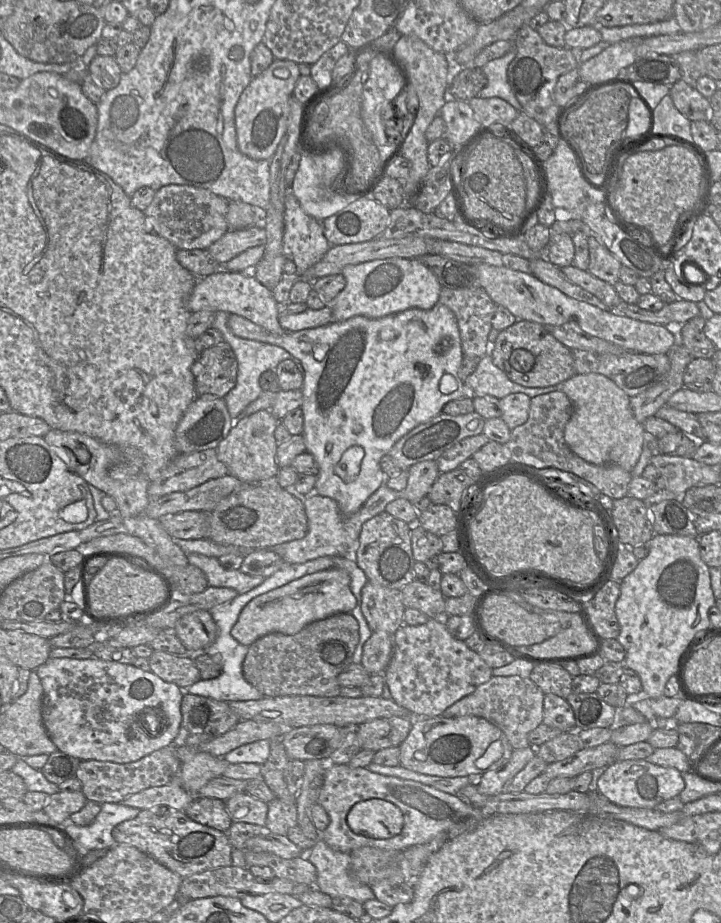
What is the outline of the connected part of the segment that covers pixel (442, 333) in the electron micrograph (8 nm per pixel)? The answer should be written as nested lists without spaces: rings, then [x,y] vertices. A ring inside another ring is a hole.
[[[440,302],[429,310],[411,308],[378,319],[354,316],[342,322],[282,335],[271,333],[233,313],[229,314],[227,325],[239,338],[279,346],[293,358],[300,360],[304,368],[301,406],[304,427],[303,433],[297,435],[303,435],[306,451],[311,453],[318,463],[314,492],[335,500],[344,515],[357,512],[386,482],[387,476],[380,467],[380,460],[400,438],[442,413],[448,402],[471,396],[467,385],[459,377],[464,354],[458,323],[454,313]],[[418,364],[425,368],[424,372],[421,372]],[[351,446],[361,446],[364,449],[364,457],[356,479],[347,481],[340,461],[344,452]]]

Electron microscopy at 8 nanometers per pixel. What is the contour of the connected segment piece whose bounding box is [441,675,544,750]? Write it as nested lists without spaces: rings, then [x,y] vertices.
[[[492,676],[468,696],[448,707],[441,716],[458,718],[476,716],[497,726],[507,737],[513,750],[530,746],[528,734],[543,722],[543,691],[530,679],[513,676]]]

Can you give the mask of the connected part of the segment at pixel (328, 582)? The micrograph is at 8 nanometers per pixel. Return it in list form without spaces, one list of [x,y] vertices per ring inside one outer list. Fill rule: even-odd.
[[[322,570],[261,594],[242,609],[231,635],[240,644],[250,646],[271,633],[293,635],[315,621],[335,614],[351,613],[356,606],[356,598],[350,589],[350,581],[349,574],[344,570]]]

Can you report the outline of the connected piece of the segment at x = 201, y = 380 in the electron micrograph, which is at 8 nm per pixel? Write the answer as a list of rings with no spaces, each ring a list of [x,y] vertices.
[[[224,341],[200,350],[196,360],[190,367],[194,376],[194,387],[197,397],[213,395],[218,398],[224,398],[236,384],[237,365],[237,359],[232,348]]]

